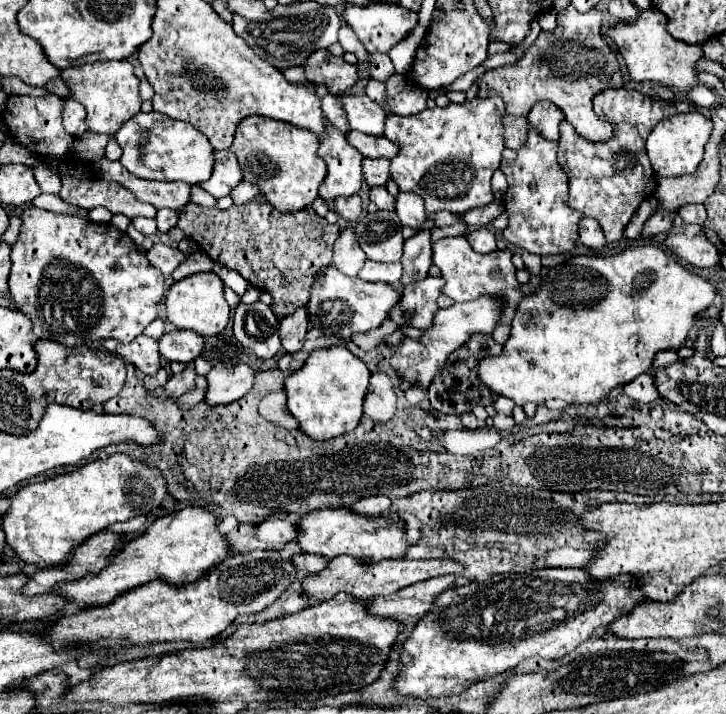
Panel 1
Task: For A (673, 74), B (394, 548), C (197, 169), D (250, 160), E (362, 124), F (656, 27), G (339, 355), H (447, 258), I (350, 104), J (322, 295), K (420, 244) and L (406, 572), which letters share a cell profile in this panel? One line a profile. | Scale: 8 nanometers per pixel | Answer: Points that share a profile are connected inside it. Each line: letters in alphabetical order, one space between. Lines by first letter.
A F
B
C
D
E I
G
H
J
K
L

